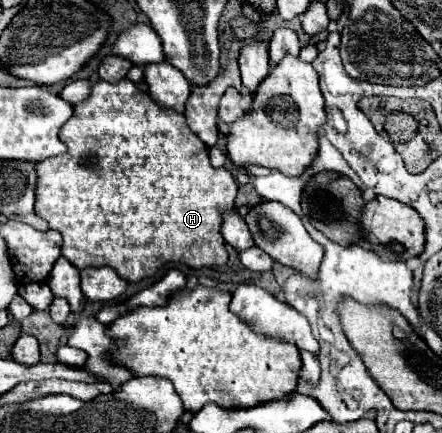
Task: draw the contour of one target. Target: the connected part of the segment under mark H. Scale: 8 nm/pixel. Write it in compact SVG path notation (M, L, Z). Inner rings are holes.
M128 78L112 84L106 80L100 80L92 84L92 92L88 98L84 98L78 104L72 104L74 114L66 122L66 126L60 128L60 138L68 146L68 152L62 156L48 158L44 162L36 164L36 174L38 174L38 184L36 184L36 214L48 222L50 228L58 230L64 238L62 244L62 256L68 258L78 270L86 266L110 266L112 270L118 272L120 278L126 278L128 282L138 282L144 276L152 276L162 264L166 262L184 262L190 268L202 268L202 266L218 266L228 262L228 252L226 252L226 242L220 234L222 226L222 210L234 206L236 190L238 184L234 176L224 170L224 168L214 168L208 160L208 148L204 146L202 140L188 128L184 114L176 110L162 110L146 92L136 88L134 82Z

